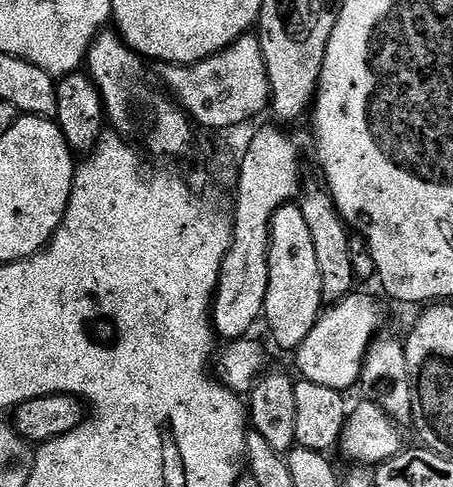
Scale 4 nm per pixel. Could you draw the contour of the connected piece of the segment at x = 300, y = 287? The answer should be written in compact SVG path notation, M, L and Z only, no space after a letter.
M297 205L277 209L271 222L271 248L267 260L269 281L265 285L267 296L263 299L267 327L281 350L294 353L299 350L301 341L309 337L309 332L325 307L321 293L321 268L317 266L313 236L309 234L305 213L301 213Z

